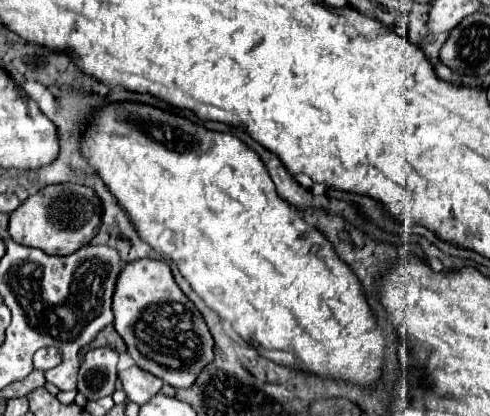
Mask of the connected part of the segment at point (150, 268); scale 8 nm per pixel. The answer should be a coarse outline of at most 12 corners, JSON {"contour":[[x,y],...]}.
{"contour":[[169,264],[121,268],[113,326],[135,364],[189,388],[211,334]]}

